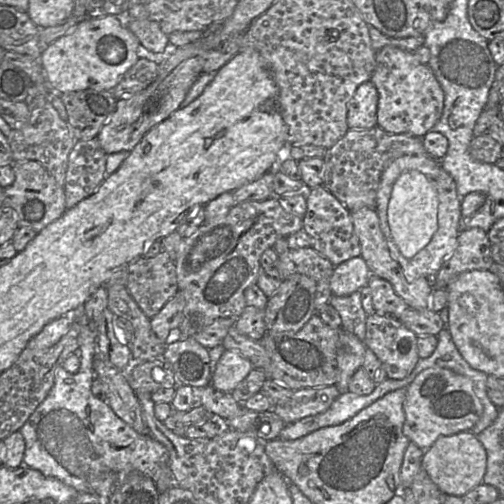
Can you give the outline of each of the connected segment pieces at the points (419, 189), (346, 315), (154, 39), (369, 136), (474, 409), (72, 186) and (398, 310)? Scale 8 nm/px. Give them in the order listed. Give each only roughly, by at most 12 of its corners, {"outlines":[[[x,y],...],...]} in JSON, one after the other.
{"outlines":[[[417,170],[397,178],[391,235],[410,259],[437,230],[438,197]],[[360,290],[331,295],[327,304],[341,317],[341,329],[364,342],[367,314]],[[116,16],[151,52],[163,52],[169,35],[149,19]],[[348,129],[324,156],[323,186],[350,212],[376,208],[381,175],[423,141]],[[442,367],[406,388],[404,435],[422,450],[471,431],[483,405]],[[97,136],[77,141],[64,183],[67,209],[97,191],[107,156]],[[371,276],[374,313],[399,319],[409,308],[387,280]]]}

